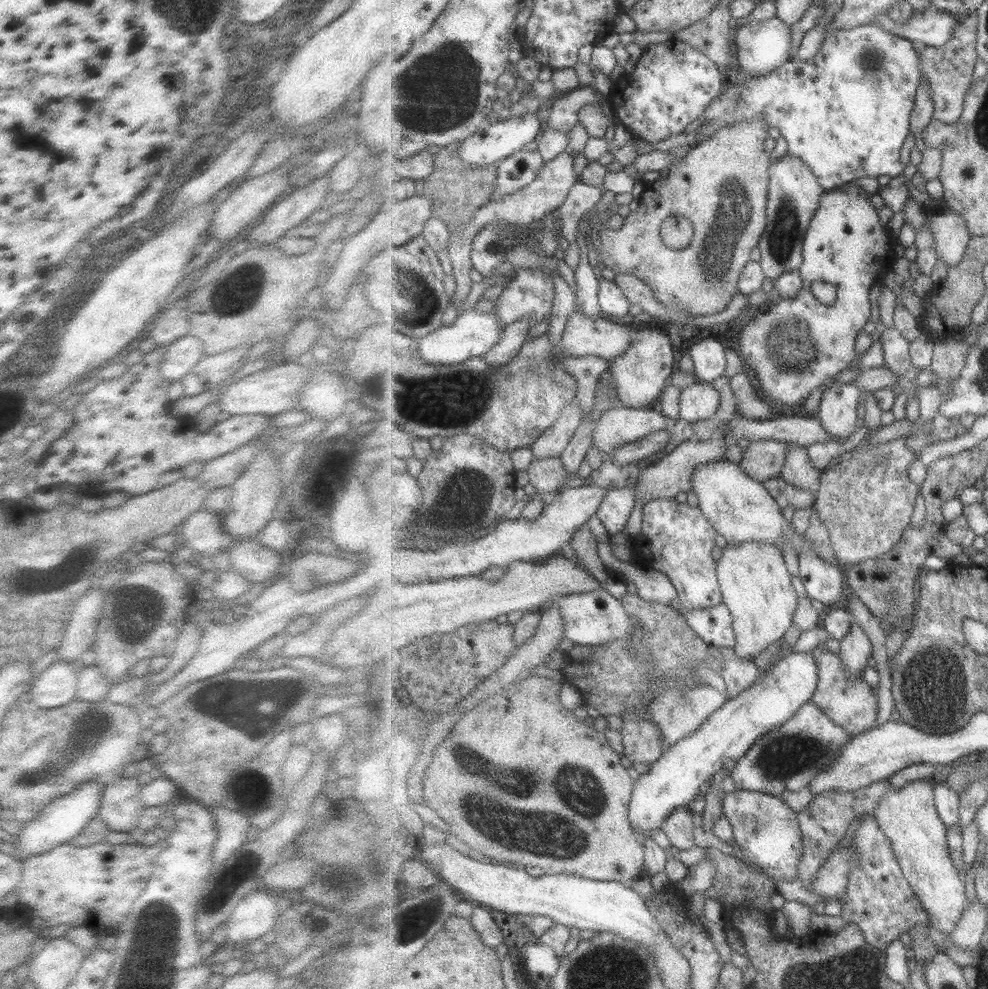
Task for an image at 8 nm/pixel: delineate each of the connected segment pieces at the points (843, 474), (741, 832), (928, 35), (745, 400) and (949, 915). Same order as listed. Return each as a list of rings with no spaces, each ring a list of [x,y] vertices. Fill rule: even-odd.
[[[906,437],[877,442],[876,445],[858,445],[843,453],[836,465],[822,471],[818,497],[813,508],[830,530],[831,546],[841,566],[847,567],[885,556],[897,547],[904,532],[910,527],[920,485],[910,479],[909,469],[918,460],[919,455],[907,447]]]
[[[736,789],[724,795],[723,812],[731,822],[736,843],[749,861],[762,868],[775,881],[797,880],[803,856],[803,834],[797,814],[787,805],[787,801],[761,792]]]
[[[926,4],[922,13],[912,13],[907,22],[894,22],[890,13],[882,14],[870,23],[881,25],[889,32],[914,41],[916,48],[946,46],[954,38],[958,22],[963,21],[955,13]]]
[[[748,369],[730,376],[730,383],[737,399],[737,413],[753,421],[776,419],[771,404],[765,400],[765,396],[759,396],[752,376],[753,373]]]
[[[913,782],[899,790],[889,788],[873,816],[889,839],[915,896],[928,910],[932,920],[931,927],[946,933],[946,938],[950,940],[950,934],[964,912],[967,896],[963,873],[955,866],[950,855],[949,826],[939,817],[936,808],[935,784]]]

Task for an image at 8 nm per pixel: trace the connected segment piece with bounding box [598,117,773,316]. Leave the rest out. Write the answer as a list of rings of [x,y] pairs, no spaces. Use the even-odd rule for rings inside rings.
[[[759,117],[738,122],[727,128],[722,128],[719,132],[716,132],[709,140],[697,144],[691,148],[686,154],[683,160],[675,163],[671,166],[666,173],[662,174],[660,178],[653,181],[651,190],[642,191],[639,197],[638,208],[633,212],[630,212],[623,220],[623,225],[618,230],[607,229],[603,226],[599,227],[598,236],[600,237],[601,246],[601,262],[605,265],[606,273],[608,275],[619,274],[625,272],[625,274],[631,274],[637,279],[647,284],[647,287],[655,293],[655,297],[661,301],[661,305],[669,309],[677,309],[677,311],[687,311],[691,315],[713,315],[724,312],[727,310],[727,306],[731,304],[731,298],[735,294],[739,293],[739,279],[741,279],[743,269],[747,264],[751,262],[751,252],[753,248],[757,247],[759,241],[762,239],[763,233],[766,231],[768,223],[767,205],[768,205],[768,192],[770,186],[770,166],[773,162],[771,156],[766,151],[766,140],[770,137],[770,124],[765,119]],[[682,216],[688,218],[694,224],[694,237],[689,243],[687,248],[683,250],[673,250],[669,248],[663,240],[661,240],[661,227],[662,222],[669,217]]]

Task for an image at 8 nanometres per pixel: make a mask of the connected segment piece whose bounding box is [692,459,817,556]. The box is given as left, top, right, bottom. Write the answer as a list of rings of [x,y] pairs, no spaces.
[[[727,459],[700,464],[694,470],[692,478],[692,492],[698,499],[698,507],[711,524],[719,529],[719,534],[726,539],[727,544],[735,546],[734,544],[759,541],[774,544],[783,552],[783,540],[789,539],[797,556],[801,556],[801,552],[817,552],[806,541],[804,534],[795,532],[792,525],[785,523],[782,508],[763,482],[749,476],[740,464]]]

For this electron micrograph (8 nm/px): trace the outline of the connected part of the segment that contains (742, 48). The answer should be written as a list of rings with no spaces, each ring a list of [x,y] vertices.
[[[778,16],[769,20],[753,21],[739,28],[735,28],[734,50],[740,71],[749,76],[766,76],[777,70],[787,61],[792,60],[790,52],[792,49],[791,26],[785,24]]]

